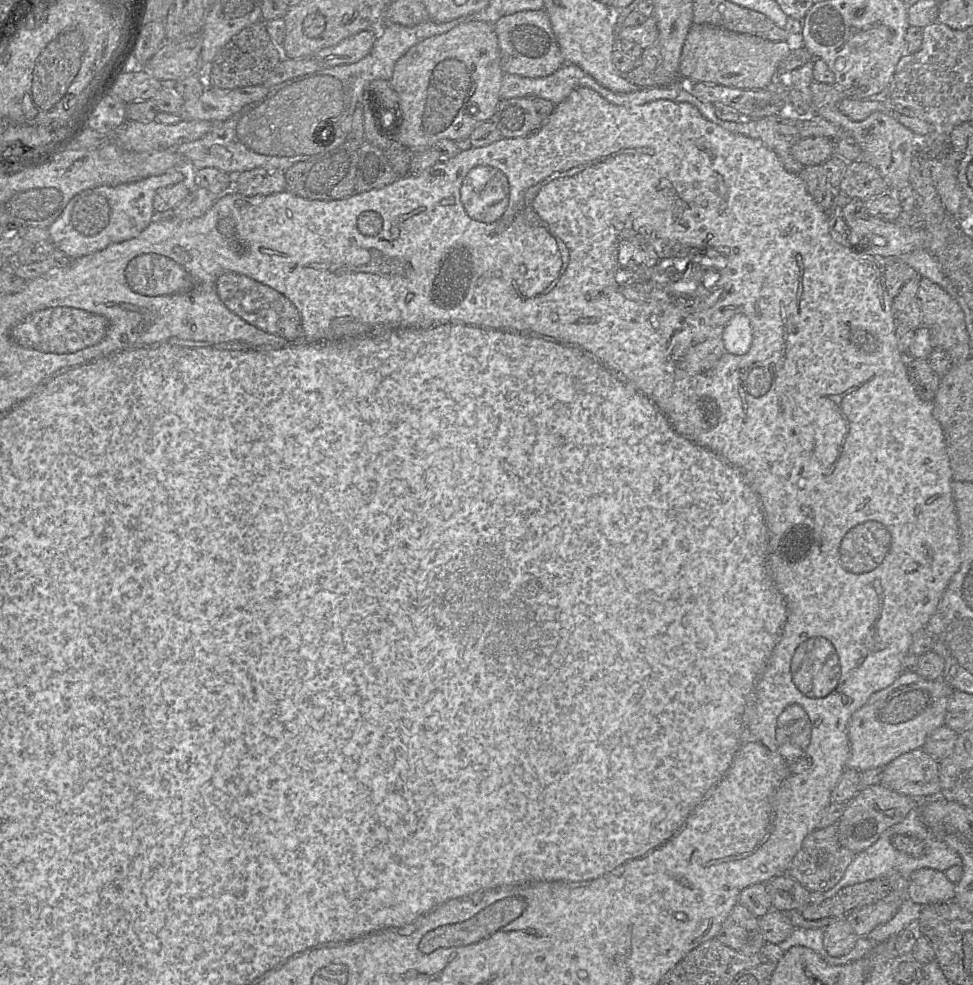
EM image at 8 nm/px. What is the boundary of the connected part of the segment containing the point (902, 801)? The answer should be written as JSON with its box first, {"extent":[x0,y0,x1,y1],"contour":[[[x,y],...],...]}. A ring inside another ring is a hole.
{"extent":[837,783,921,854],"contour":[[[881,783],[861,788],[854,797],[846,803],[843,814],[837,821],[840,844],[858,854],[871,845],[889,827],[902,821],[913,809],[919,807],[921,800],[897,793]]]}

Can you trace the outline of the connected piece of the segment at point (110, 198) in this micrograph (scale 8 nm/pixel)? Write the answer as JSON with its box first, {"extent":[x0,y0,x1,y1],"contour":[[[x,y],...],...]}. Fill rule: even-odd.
{"extent":[48,166,184,258],"contour":[[[179,166],[171,168],[159,176],[151,176],[137,182],[120,184],[117,186],[99,186],[86,189],[75,195],[66,205],[61,215],[48,227],[50,240],[56,249],[69,257],[81,258],[88,254],[105,249],[113,243],[120,243],[137,237],[156,217],[153,200],[156,191],[184,181]]]}

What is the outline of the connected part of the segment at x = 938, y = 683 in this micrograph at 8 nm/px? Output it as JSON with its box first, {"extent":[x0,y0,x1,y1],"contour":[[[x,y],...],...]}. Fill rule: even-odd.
{"extent":[846,672,954,772],"contour":[[[903,672],[892,684],[874,692],[849,719],[850,753],[846,768],[863,772],[871,768],[884,767],[901,754],[922,748],[928,736],[944,725],[948,701],[954,690],[943,679],[927,680],[916,672]]]}

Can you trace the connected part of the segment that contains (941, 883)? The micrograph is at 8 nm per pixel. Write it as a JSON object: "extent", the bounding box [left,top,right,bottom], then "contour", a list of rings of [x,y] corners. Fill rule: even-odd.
{"extent":[908,868,955,906],"contour":[[[922,868],[914,871],[909,880],[908,898],[922,906],[934,903],[943,903],[954,900],[955,884],[949,881],[944,872],[931,868]]]}

